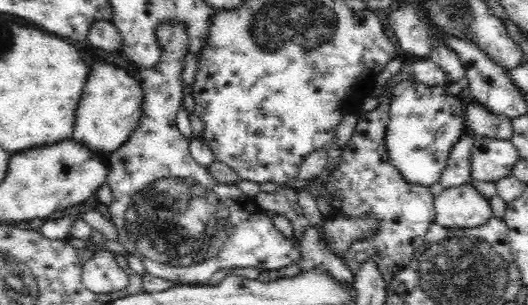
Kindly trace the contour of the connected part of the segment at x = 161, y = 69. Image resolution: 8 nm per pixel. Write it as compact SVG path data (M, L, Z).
M183 23L160 24L156 30L157 42L162 48L161 62L152 69L139 72L143 89L142 115L137 128L125 144L109 152L106 182L115 202L107 207L118 232L117 240L126 251L137 256L146 273L179 285L203 285L214 272L229 268L259 268L274 274L279 268L301 259L295 238L284 238L273 222L254 202L253 197L241 192L235 183L217 182L206 167L199 165L190 155L190 139L179 133L175 122L182 107L182 61L187 52L187 31Z

